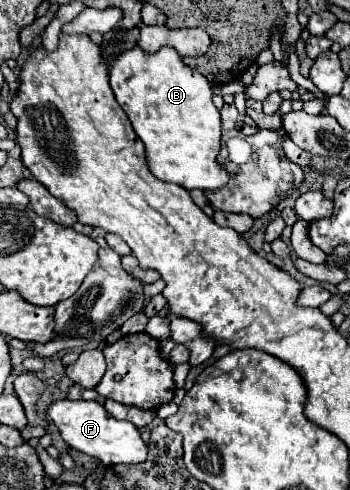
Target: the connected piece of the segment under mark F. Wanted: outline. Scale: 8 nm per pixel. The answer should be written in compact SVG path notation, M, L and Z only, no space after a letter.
M59 400L49 408L49 418L59 428L61 438L75 450L99 458L105 466L115 464L141 464L147 460L147 444L141 440L139 430L127 420L115 420L97 402L87 400Z

